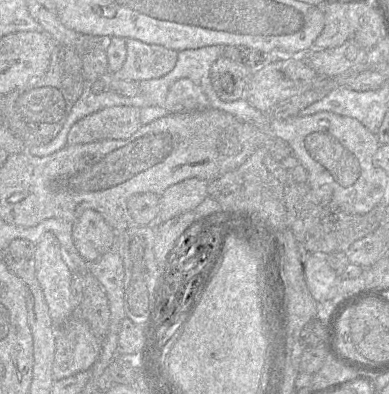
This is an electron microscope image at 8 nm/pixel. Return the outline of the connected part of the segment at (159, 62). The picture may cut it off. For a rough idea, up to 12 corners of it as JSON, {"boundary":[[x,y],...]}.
{"boundary":[[126,39],[123,66],[114,79],[158,79],[175,66],[178,52]]}

